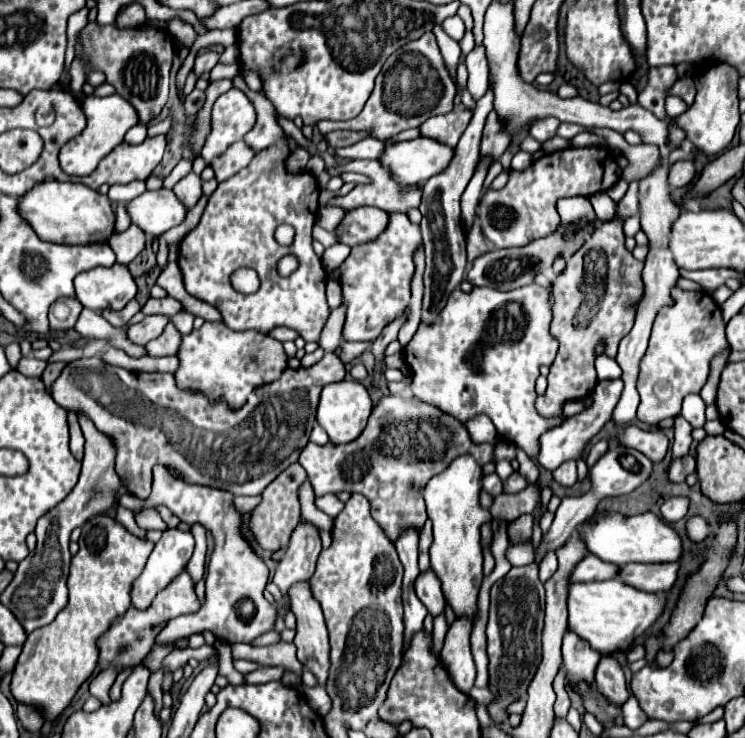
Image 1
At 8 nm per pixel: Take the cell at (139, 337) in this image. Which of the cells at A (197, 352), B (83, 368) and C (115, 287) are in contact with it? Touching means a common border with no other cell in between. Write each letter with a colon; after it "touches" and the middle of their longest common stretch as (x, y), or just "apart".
A: apart
B: apart
C: apart

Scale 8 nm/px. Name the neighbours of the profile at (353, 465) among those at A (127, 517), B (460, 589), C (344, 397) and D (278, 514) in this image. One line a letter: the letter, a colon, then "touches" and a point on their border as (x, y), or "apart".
A: apart
B: touches (442, 471)
C: touches (348, 441)
D: touches (304, 468)

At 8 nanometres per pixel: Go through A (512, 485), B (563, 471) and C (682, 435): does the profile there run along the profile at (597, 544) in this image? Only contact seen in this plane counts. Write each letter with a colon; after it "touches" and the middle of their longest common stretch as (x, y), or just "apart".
A: apart
B: apart
C: apart

